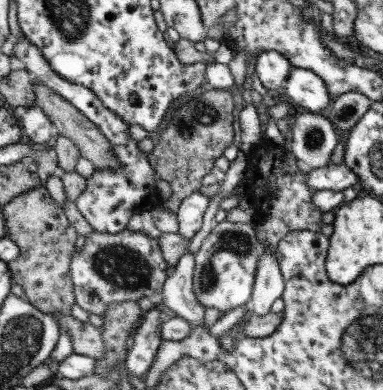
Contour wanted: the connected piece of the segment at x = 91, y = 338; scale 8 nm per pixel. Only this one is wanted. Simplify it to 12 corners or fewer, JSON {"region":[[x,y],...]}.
{"region":[[52,315],[70,336],[72,353],[101,359],[101,332],[71,315]]}

